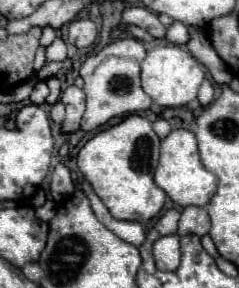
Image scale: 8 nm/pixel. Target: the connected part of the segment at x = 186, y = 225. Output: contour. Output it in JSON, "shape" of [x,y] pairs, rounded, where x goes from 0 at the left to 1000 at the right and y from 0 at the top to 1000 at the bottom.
{"shape":[[[770,719],[762,726],[745,802],[736,802],[745,823],[795,816],[795,809],[845,823],[870,802],[879,802],[879,753],[870,753],[862,719]]]}

